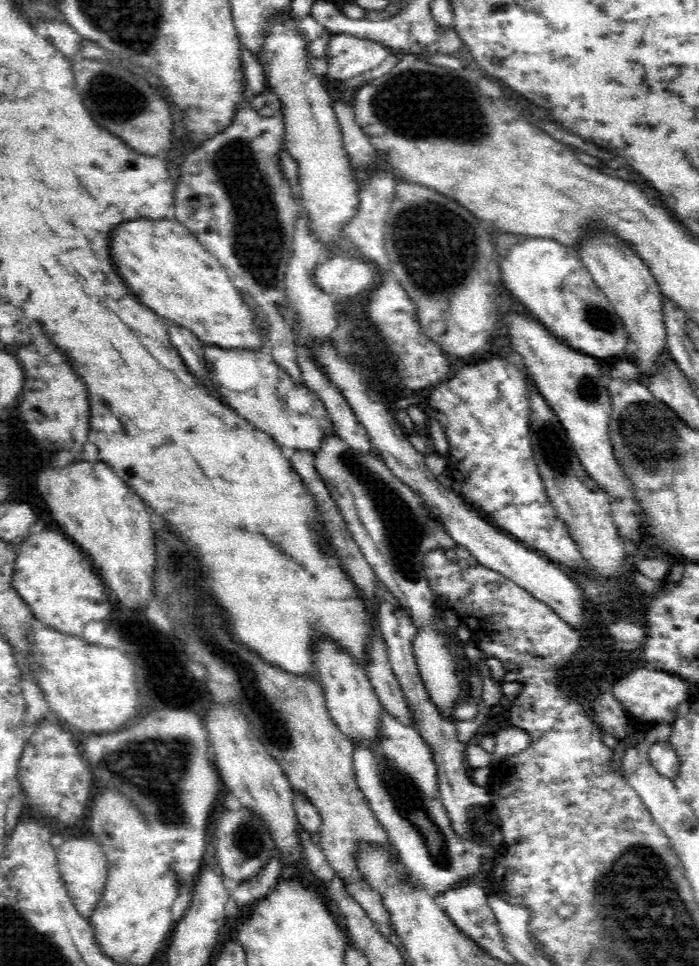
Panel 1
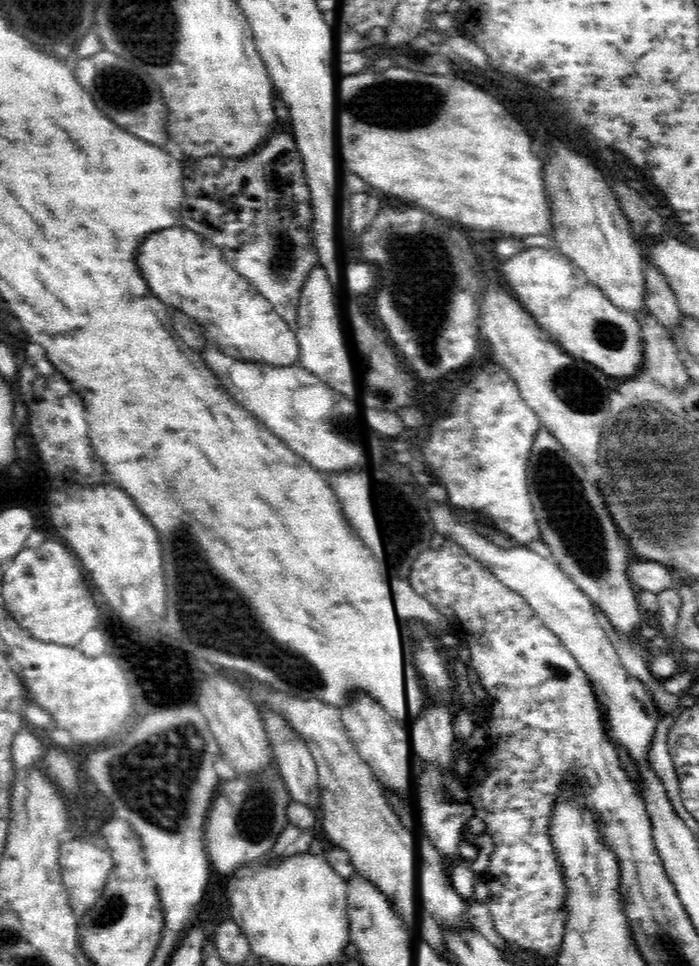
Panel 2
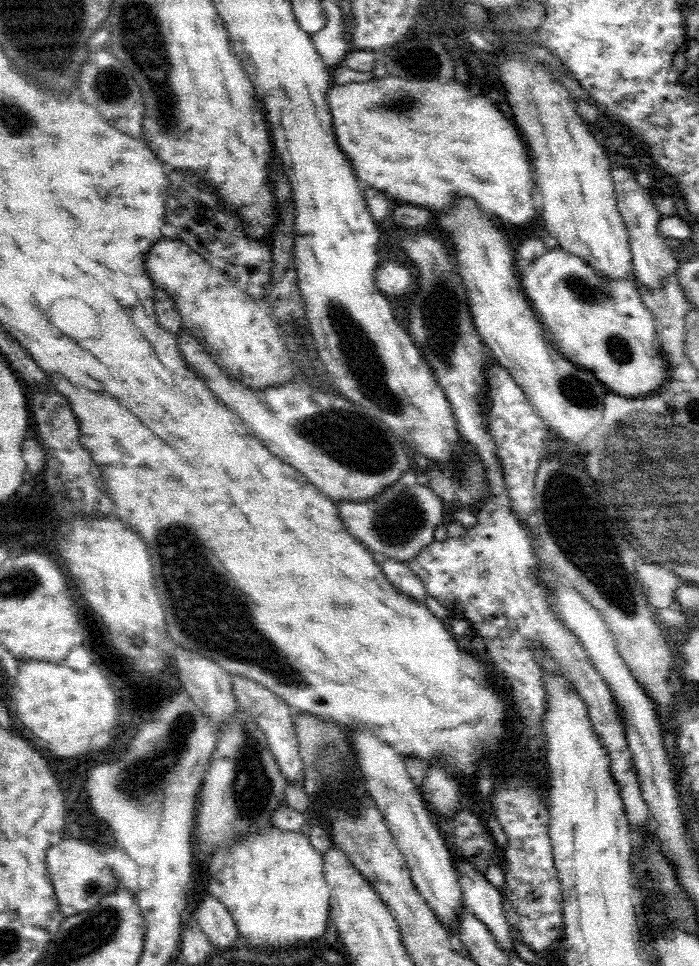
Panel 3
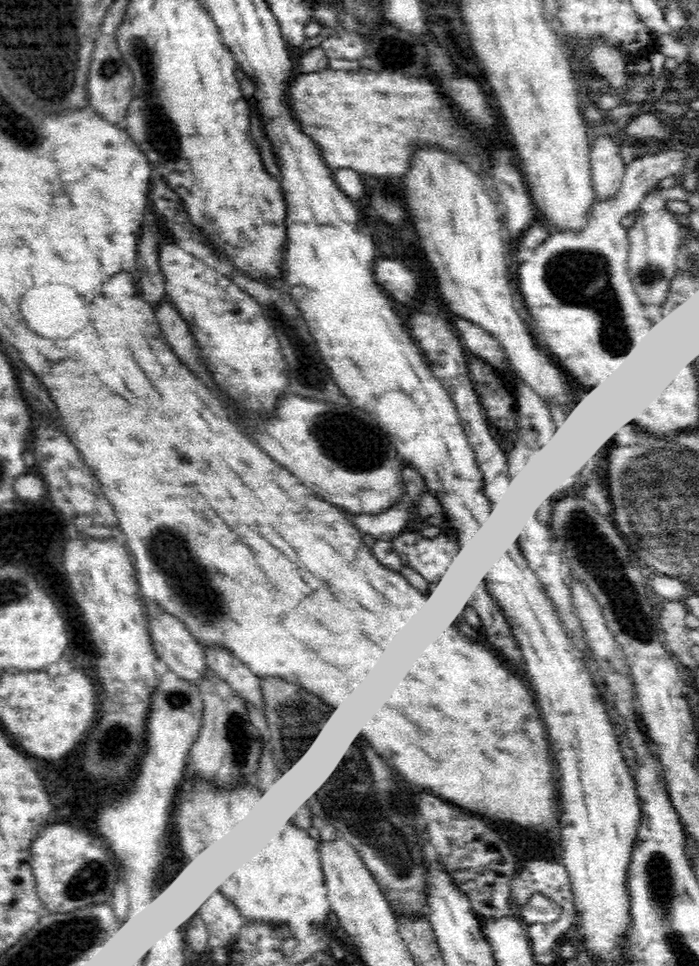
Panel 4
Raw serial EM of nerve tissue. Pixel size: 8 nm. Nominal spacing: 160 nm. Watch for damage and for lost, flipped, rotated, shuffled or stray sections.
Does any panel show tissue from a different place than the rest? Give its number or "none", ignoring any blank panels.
none

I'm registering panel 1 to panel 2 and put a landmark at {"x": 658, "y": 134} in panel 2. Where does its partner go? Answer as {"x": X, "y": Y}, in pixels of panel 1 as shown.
{"x": 663, "y": 134}

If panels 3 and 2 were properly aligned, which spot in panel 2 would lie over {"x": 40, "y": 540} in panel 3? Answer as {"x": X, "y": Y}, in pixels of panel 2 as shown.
{"x": 44, "y": 540}

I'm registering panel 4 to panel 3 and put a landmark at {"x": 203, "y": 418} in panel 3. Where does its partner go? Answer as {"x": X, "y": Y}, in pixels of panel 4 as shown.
{"x": 195, "y": 410}

